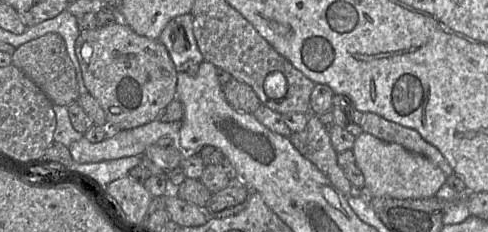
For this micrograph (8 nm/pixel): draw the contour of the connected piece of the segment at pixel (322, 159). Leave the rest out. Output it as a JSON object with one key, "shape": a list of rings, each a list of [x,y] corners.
{"shape":[[[309,113],[305,129],[292,133],[289,139],[341,192],[347,196],[360,196],[353,191],[353,185],[339,166],[338,153],[332,146],[329,129],[321,123],[317,115]]]}

